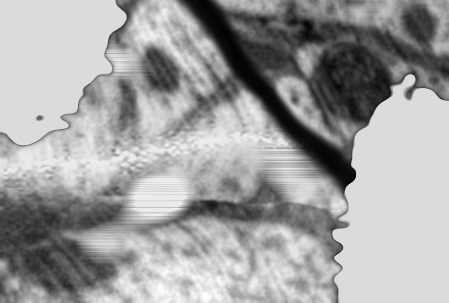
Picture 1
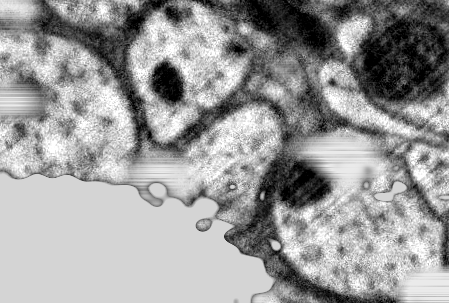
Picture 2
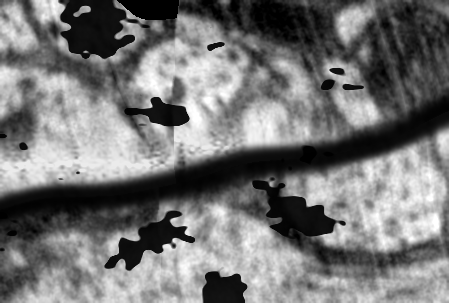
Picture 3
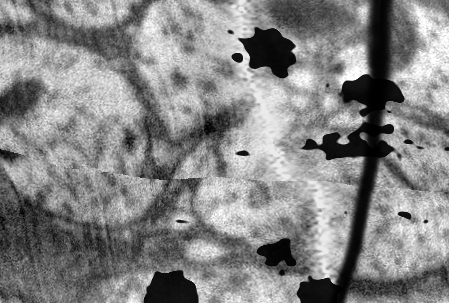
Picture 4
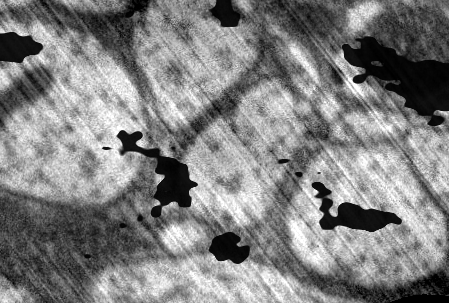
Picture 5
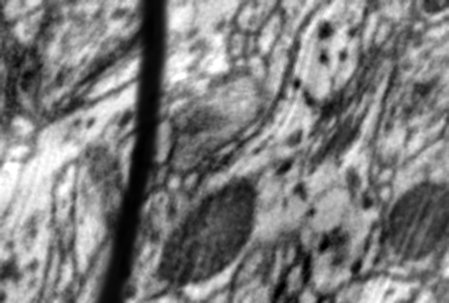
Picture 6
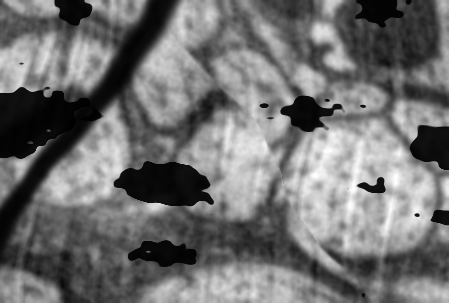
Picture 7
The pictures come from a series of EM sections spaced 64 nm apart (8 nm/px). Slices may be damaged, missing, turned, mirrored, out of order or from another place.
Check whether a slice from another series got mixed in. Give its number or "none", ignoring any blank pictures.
6

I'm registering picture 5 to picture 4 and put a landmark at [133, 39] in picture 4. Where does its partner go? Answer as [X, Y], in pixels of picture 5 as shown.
[134, 32]

